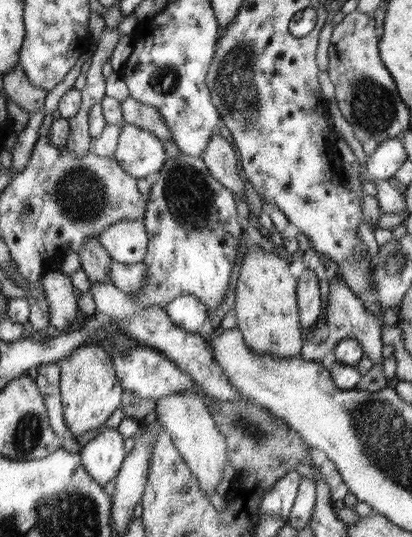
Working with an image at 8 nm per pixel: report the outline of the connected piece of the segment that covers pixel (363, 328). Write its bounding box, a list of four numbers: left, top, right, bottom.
[304,279,383,366]

